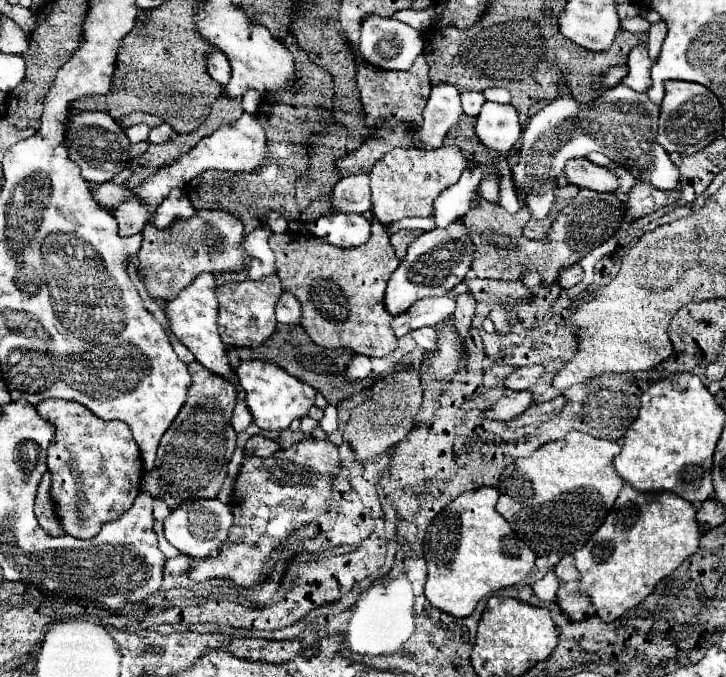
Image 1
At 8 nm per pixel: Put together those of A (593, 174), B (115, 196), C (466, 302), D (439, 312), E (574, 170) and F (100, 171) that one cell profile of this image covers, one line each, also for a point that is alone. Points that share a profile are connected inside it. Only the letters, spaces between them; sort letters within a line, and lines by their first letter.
A E
B
C
D
F

